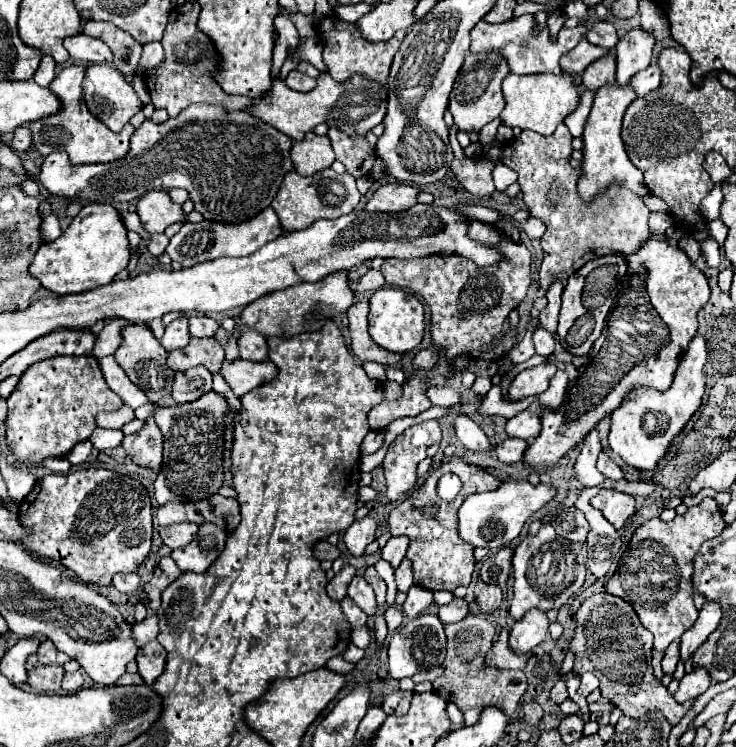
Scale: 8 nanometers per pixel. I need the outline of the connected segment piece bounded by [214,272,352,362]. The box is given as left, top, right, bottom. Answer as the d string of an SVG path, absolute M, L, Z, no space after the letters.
M346 272L344 274L332 274L316 284L300 284L300 286L292 286L288 290L282 292L272 292L268 296L262 296L260 300L250 302L242 312L240 312L240 322L236 324L236 328L232 332L220 328L216 332L216 340L224 346L226 350L226 358L230 362L238 360L238 346L236 346L236 338L240 336L240 326L252 326L252 328L264 328L264 336L278 336L278 338L292 338L296 334L302 332L314 332L320 330L326 320L338 318L342 314L348 312L348 308L352 306L352 290L348 288L348 278Z

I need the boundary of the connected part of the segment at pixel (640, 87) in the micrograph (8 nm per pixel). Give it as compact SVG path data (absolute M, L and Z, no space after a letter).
M652 62L646 70L632 76L630 86L634 88L636 96L646 96L650 90L656 90L660 86L660 68L656 62Z

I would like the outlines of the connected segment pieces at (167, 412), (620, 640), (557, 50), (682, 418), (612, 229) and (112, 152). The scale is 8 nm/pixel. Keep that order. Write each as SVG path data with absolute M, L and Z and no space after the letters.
M208 392L194 402L178 406L156 406L144 404L134 410L136 418L154 418L164 434L164 462L158 478L154 482L158 504L172 500L180 502L198 502L218 494L224 484L224 418L228 416L230 406L226 398L218 392Z
M608 592L594 594L586 598L576 612L576 630L570 640L568 650L574 654L572 674L592 672L600 680L602 698L614 702L624 716L640 718L650 712L662 712L664 718L676 726L686 712L692 708L692 700L686 704L678 704L672 694L652 674L650 658L652 658L652 632L642 626L638 614L632 606Z
M524 14L518 18L512 18L508 22L500 22L500 24L488 24L484 20L480 20L470 34L470 52L500 52L500 56L508 62L510 72L514 74L540 74L540 72L550 72L556 76L568 76L564 70L560 70L560 58L564 54L568 54L578 40L586 34L586 28L568 28L568 30L560 30L558 34L558 42L550 42L548 38L548 28L542 30L540 34L532 34L532 26L534 26L534 16L532 14Z
M694 336L688 350L684 352L680 366L676 370L674 382L666 392L654 388L636 388L626 394L622 406L610 414L610 434L608 444L614 454L618 454L626 466L638 472L654 472L658 462L666 456L672 440L684 430L692 414L700 408L706 390L704 364L708 360L704 336Z
M564 124L556 128L554 134L542 136L532 130L522 130L522 134L510 142L502 144L502 162L518 172L518 184L524 194L524 204L530 216L540 218L546 224L542 236L544 260L540 266L540 288L548 290L552 282L566 284L568 276L580 270L588 260L604 254L634 254L648 240L648 208L642 198L624 190L620 186L610 186L610 190L598 196L594 202L584 204L578 196L576 178L580 170L570 166L572 134Z
M82 66L64 68L52 80L50 90L62 102L62 108L58 114L52 114L52 118L40 118L40 122L28 124L36 152L42 158L46 158L48 154L52 154L56 150L66 150L72 164L102 164L102 162L112 162L112 160L124 158L130 150L130 136L134 132L134 126L128 122L122 132L112 132L98 118L94 118L90 114L90 110L86 108L86 102L84 102L82 80L84 80L84 68Z

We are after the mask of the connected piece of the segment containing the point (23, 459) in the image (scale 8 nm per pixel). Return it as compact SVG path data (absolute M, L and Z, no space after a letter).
M60 356L36 362L22 376L8 398L6 444L10 452L26 468L42 466L44 458L62 458L78 442L90 438L96 428L98 412L112 412L122 406L100 370L98 358L92 356Z

